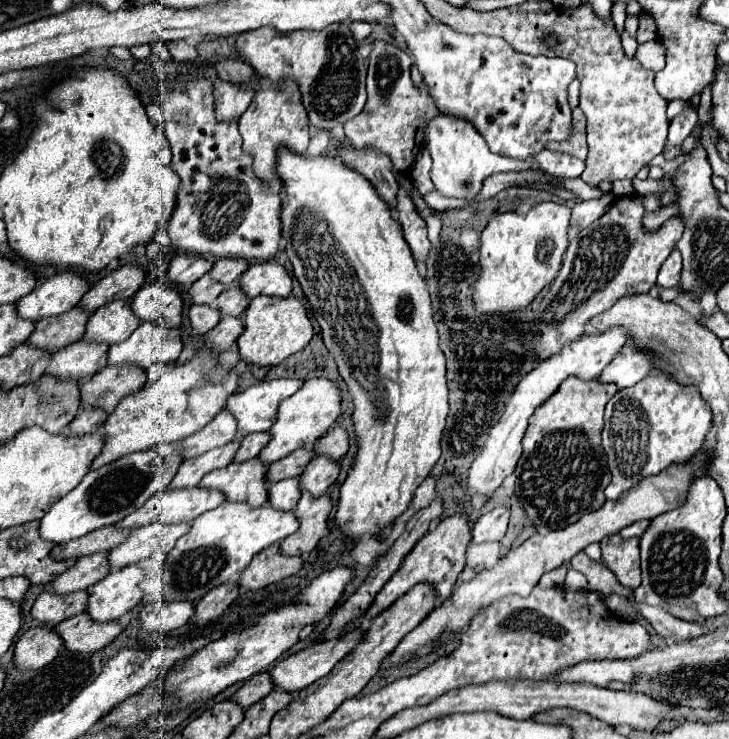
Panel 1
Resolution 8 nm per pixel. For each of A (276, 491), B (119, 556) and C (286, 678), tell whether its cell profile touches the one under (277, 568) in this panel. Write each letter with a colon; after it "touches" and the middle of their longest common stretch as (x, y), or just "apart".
A: apart
B: apart
C: apart

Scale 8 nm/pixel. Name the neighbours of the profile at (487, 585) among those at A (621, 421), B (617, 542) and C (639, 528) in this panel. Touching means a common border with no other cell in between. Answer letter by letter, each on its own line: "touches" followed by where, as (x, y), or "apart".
A: touches (645, 478)
B: touches (608, 535)
C: touches (634, 522)

